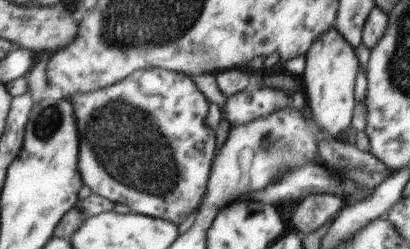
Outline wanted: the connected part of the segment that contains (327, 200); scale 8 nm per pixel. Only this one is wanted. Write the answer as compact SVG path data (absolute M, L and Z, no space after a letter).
M317 194L307 196L299 202L295 214L293 214L293 226L297 232L313 232L319 230L325 220L331 220L341 210L341 198L333 194Z

